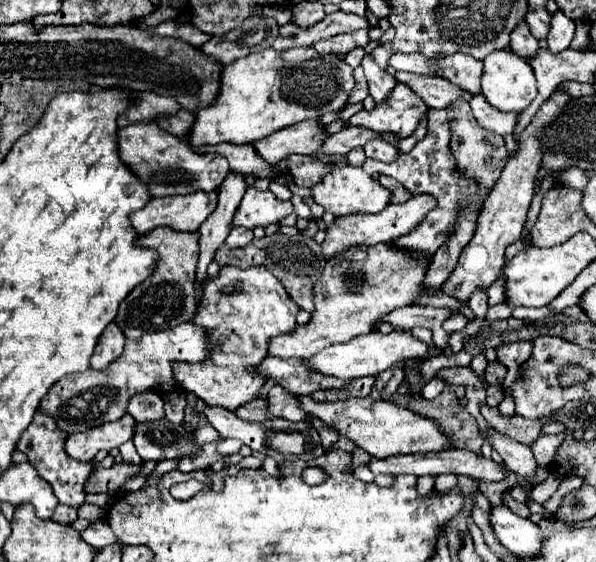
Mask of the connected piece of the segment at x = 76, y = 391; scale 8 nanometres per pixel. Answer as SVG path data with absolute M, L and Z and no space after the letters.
M191 321L165 331L147 333L137 341L127 341L121 357L115 359L109 367L101 371L87 369L85 373L57 381L41 399L39 409L41 413L53 417L57 421L57 427L65 433L87 431L95 425L117 421L121 415L127 413L129 399L141 389L157 389L157 393L161 395L167 395L169 391L177 389L171 369L173 361L205 361L209 349L211 343L207 339L207 331Z

